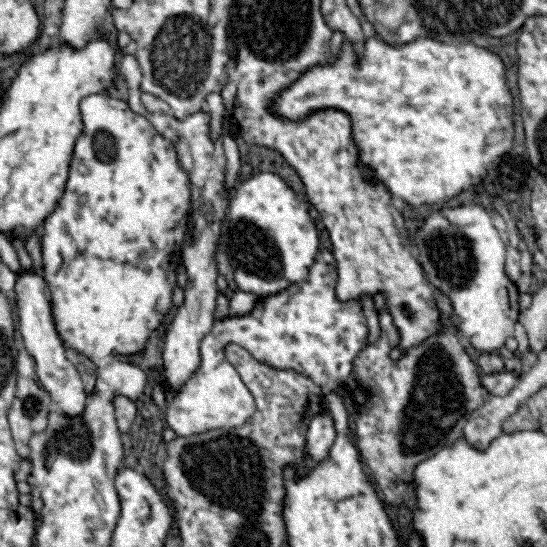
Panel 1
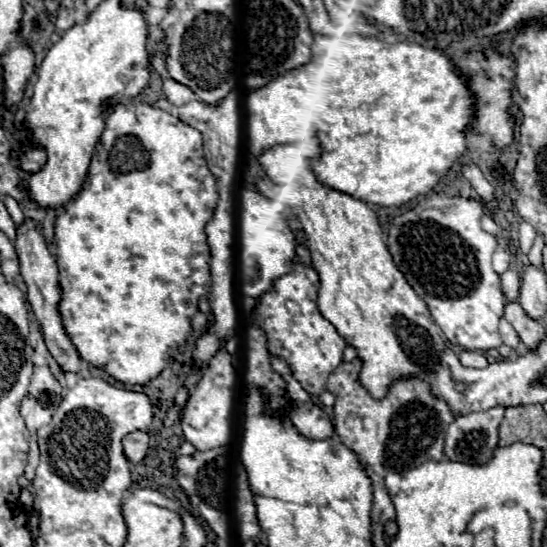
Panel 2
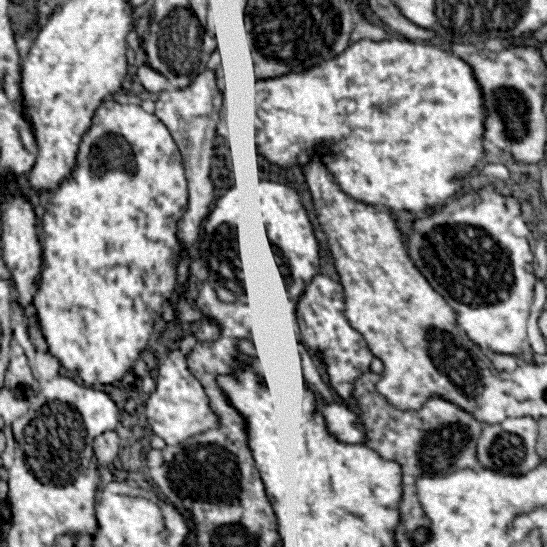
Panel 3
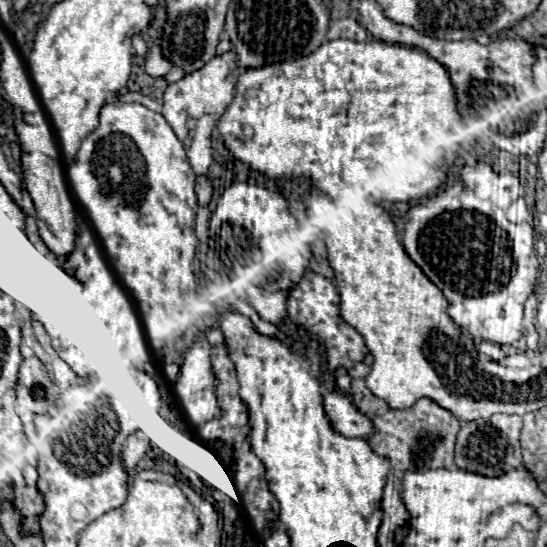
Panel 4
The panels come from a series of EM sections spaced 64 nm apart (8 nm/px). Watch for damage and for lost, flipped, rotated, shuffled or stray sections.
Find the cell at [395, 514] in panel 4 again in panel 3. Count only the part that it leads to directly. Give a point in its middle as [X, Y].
[436, 441]

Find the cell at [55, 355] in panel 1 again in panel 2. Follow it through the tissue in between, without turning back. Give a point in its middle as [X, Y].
[40, 271]

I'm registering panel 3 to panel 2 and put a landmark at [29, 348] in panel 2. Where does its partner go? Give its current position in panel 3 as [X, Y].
[7, 343]

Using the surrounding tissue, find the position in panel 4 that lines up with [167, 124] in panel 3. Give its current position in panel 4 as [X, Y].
[171, 120]

